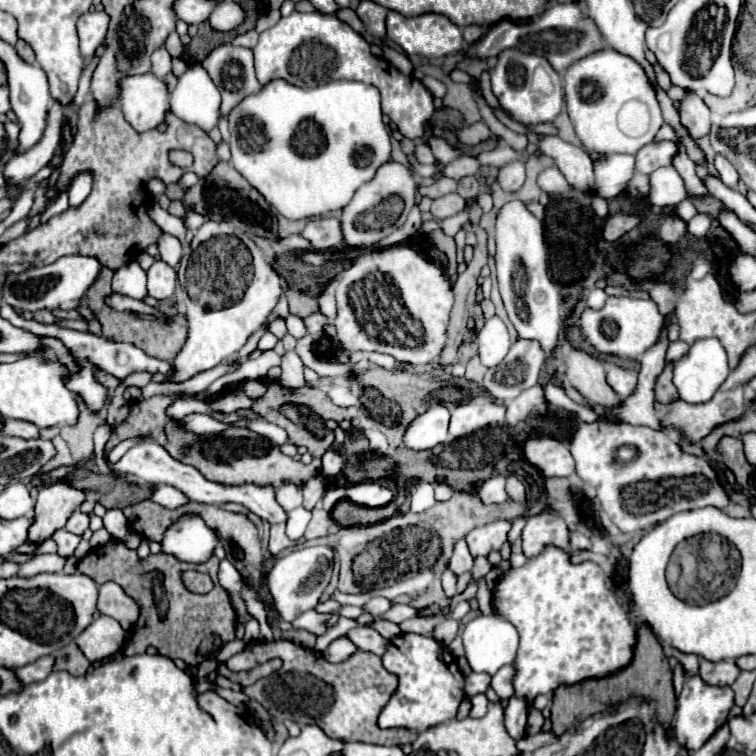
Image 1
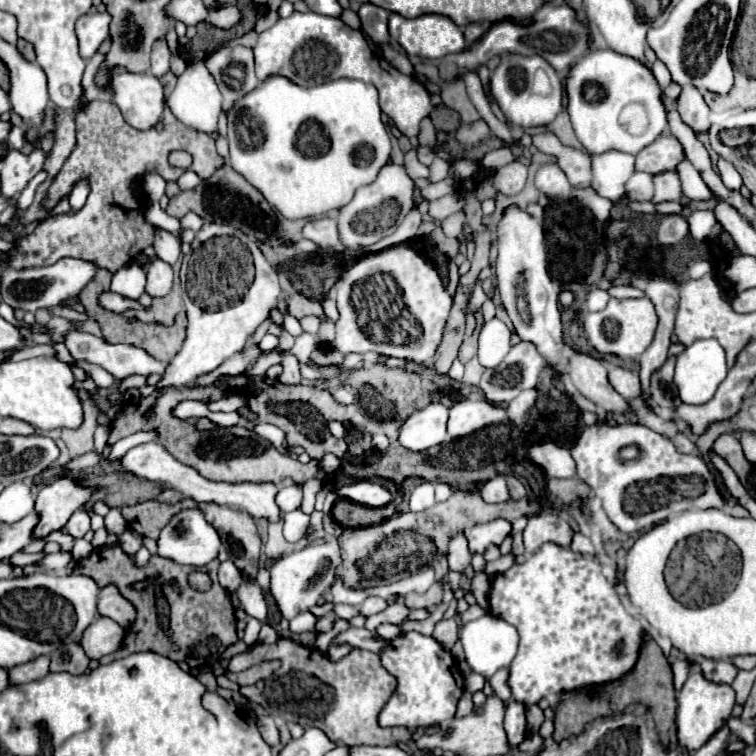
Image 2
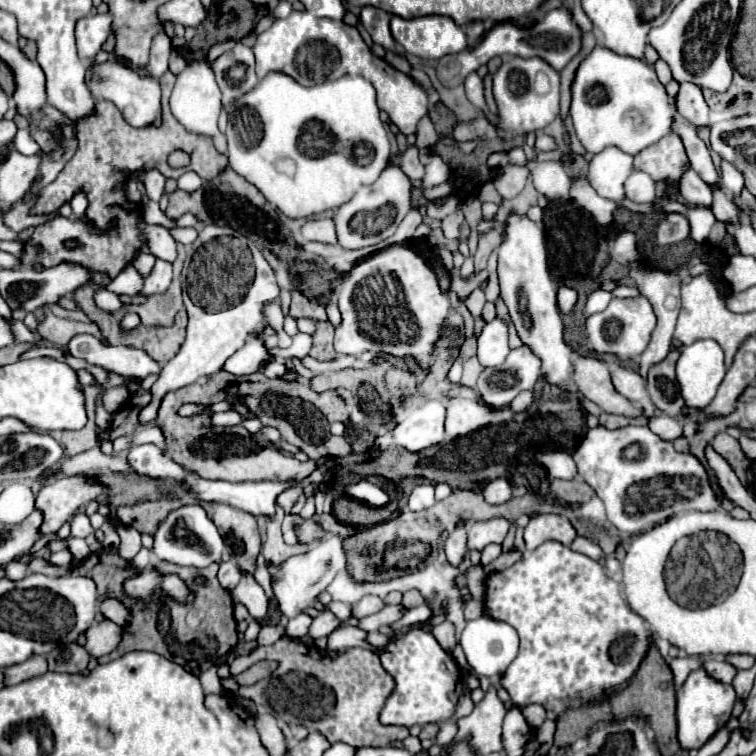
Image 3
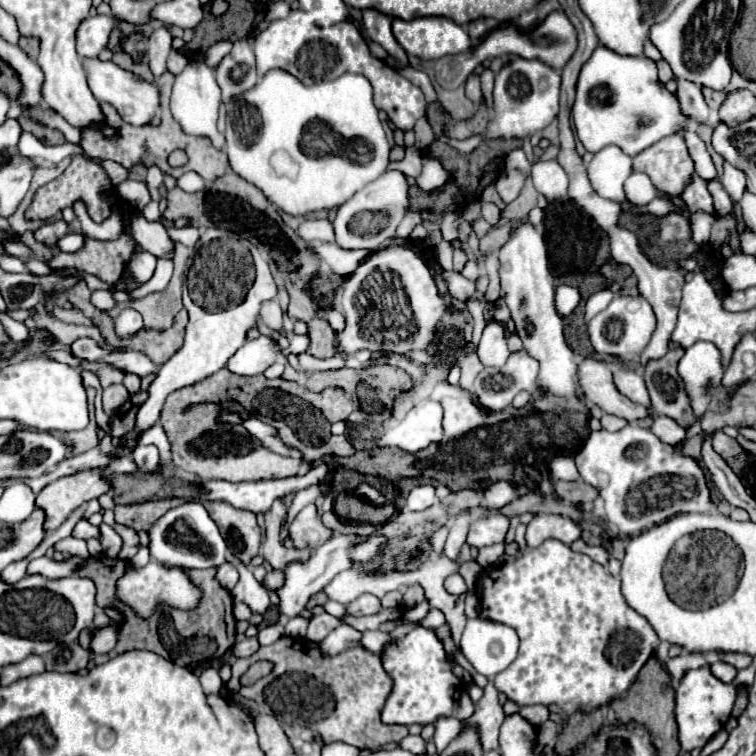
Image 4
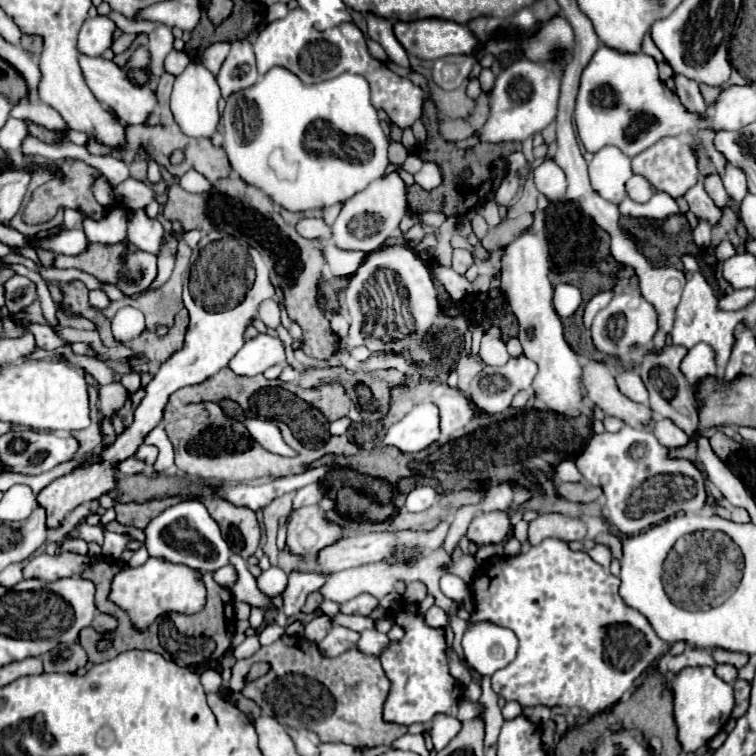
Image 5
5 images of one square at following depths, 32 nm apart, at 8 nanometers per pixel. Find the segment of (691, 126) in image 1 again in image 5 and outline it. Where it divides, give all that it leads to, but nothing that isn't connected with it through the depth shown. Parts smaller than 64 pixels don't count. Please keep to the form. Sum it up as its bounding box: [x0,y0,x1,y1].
[674,74,708,114]

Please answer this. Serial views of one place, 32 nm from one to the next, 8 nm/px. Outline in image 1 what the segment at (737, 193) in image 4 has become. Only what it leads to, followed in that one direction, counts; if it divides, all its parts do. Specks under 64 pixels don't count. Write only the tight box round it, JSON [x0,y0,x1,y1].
[714,156,740,188]

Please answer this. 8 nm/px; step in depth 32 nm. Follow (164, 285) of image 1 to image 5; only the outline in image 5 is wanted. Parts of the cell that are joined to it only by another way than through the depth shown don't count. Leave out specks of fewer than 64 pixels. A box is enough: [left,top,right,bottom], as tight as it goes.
[150,232,178,290]

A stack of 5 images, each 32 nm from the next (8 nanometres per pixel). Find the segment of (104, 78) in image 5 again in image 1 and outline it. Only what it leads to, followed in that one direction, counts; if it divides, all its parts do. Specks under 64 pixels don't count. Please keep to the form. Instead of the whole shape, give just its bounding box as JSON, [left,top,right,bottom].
[118,72,170,132]

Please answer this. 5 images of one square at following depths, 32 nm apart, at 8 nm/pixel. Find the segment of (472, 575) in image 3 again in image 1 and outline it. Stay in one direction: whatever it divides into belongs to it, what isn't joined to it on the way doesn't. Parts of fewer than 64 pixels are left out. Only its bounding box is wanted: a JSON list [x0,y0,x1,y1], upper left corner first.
[476,578,494,614]

